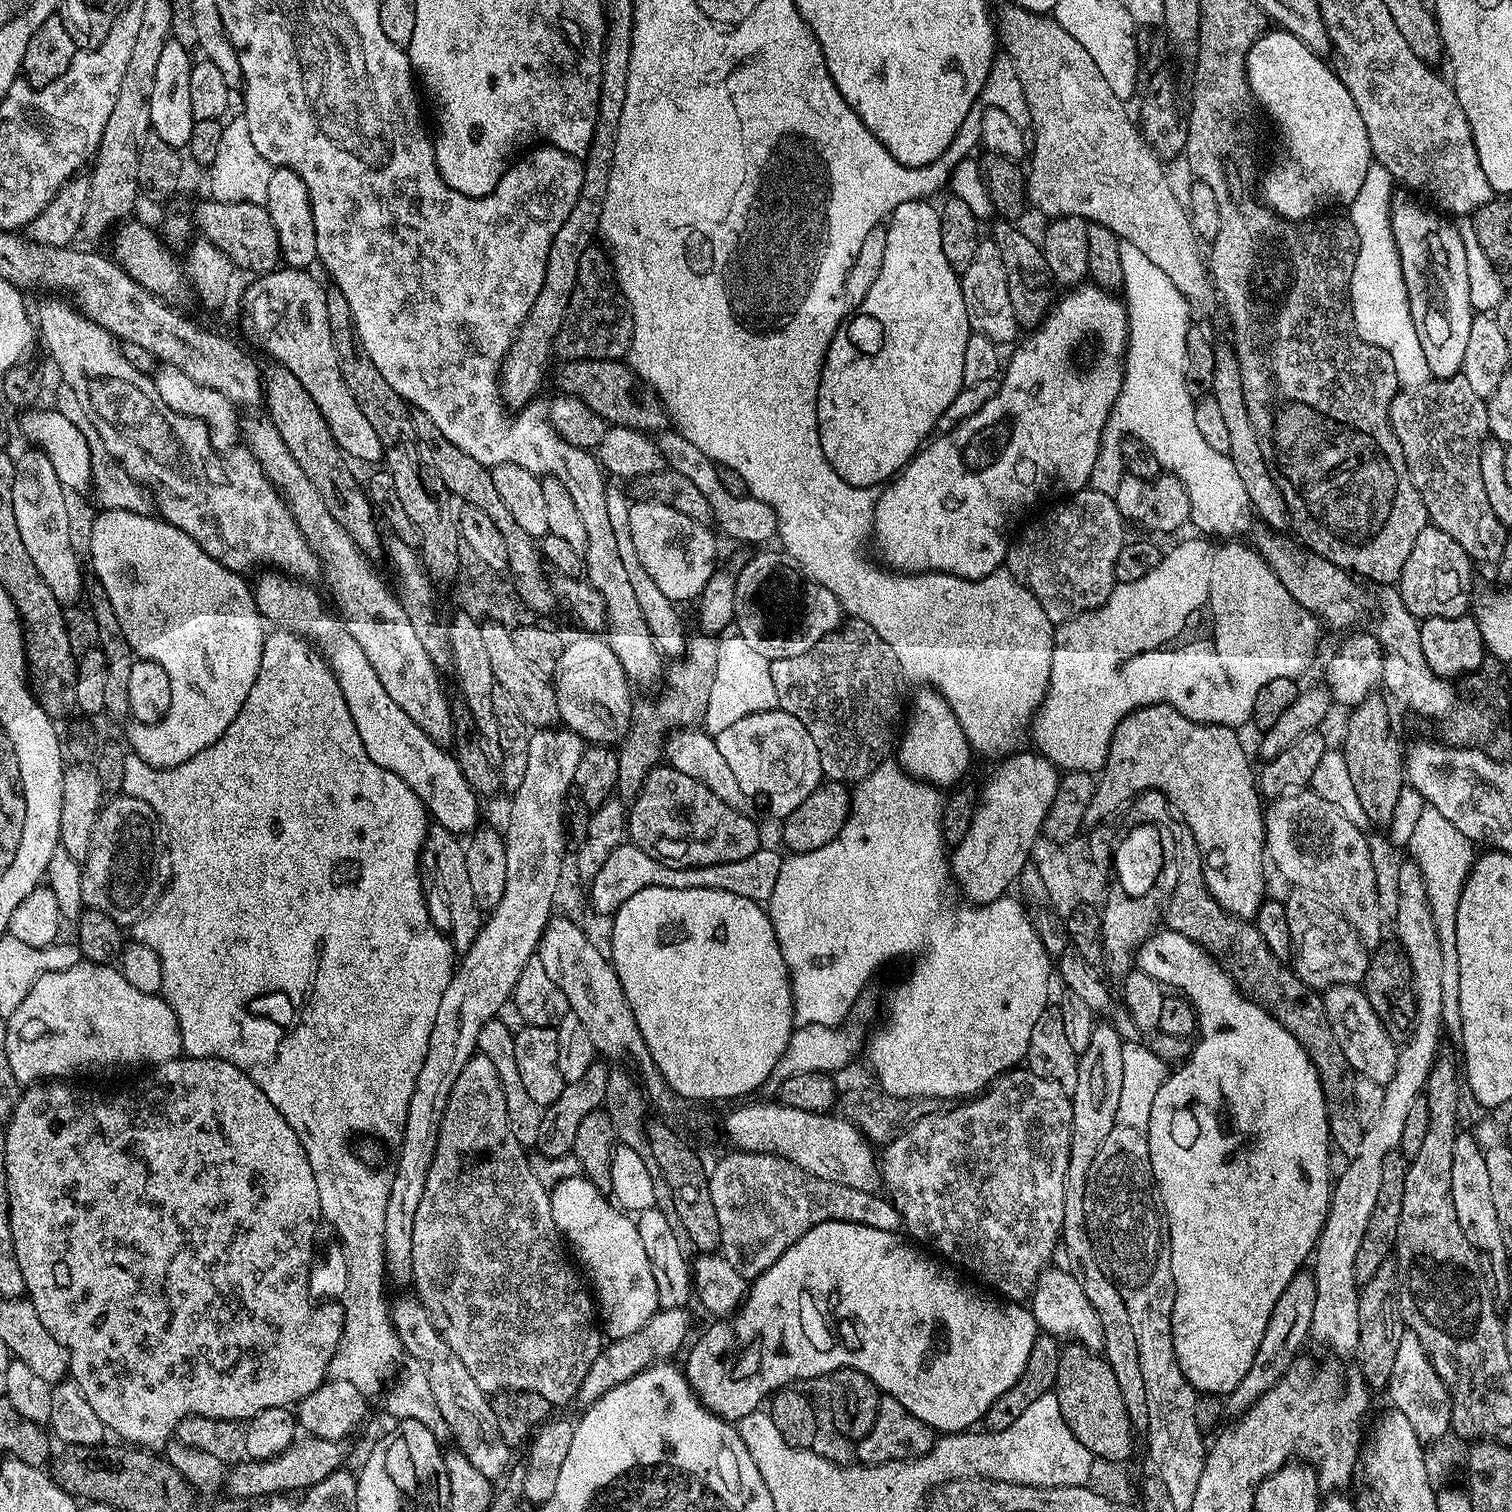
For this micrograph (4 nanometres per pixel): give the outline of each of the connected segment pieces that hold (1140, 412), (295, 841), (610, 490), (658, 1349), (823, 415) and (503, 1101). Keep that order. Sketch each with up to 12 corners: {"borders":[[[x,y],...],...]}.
{"borders":[[[1124,248],[1128,351],[1112,440],[1184,483],[1201,533],[1250,516],[1228,453],[1195,421],[1191,303]],[[272,630],[226,734],[126,755],[188,1058],[300,1135],[328,1367],[402,1360],[387,1175],[452,944],[419,795]],[[612,482],[606,510],[638,610],[664,658],[688,645],[677,605],[658,590],[630,538],[630,496]],[[664,1306],[650,1327],[605,1343],[578,1400],[592,1404],[652,1364],[668,1362],[688,1328],[684,1306]],[[927,199],[824,355],[826,462],[883,486],[966,386],[974,333]],[[474,1054],[455,1079],[444,1132],[468,1156],[524,1153],[493,1062]]]}

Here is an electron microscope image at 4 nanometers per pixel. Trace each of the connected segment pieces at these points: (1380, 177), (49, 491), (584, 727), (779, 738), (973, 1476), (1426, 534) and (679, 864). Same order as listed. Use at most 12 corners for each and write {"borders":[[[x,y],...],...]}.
{"borders":[[[1373,162],[1350,205],[1356,332],[1401,389],[1433,379],[1392,233],[1394,176]],[[39,450],[15,457],[14,522],[61,606],[85,591],[66,489]],[[603,635],[560,650],[563,727],[616,746],[634,711],[628,675]],[[773,710],[714,739],[745,798],[772,816],[822,783],[806,726]],[[1055,1391],[1007,1430],[941,1435],[950,1480],[1087,1485]],[[1435,526],[1398,581],[1419,621],[1469,615],[1472,557]],[[650,770],[626,836],[677,868],[738,862],[756,824],[702,782]]]}

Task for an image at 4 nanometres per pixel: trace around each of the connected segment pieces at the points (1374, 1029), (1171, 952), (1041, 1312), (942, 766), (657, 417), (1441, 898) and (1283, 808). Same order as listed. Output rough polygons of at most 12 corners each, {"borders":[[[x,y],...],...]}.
{"borders":[[[1363,987],[1323,993],[1352,1071],[1388,1084],[1398,1044]],[[1190,938],[1135,967],[1198,1037],[1146,1129],[1174,1354],[1250,1370],[1326,1222],[1298,1040]],[[1067,1269],[1036,1280],[1030,1311],[1047,1335],[1104,1347],[1094,1306]],[[924,686],[898,740],[912,779],[948,790],[974,753],[936,689]],[[565,360],[556,384],[609,425],[659,434],[664,404],[624,360]],[[1425,806],[1407,855],[1442,946],[1444,1032],[1459,1038],[1458,898],[1468,840]],[[1311,790],[1271,801],[1267,859],[1380,947],[1368,836]]]}

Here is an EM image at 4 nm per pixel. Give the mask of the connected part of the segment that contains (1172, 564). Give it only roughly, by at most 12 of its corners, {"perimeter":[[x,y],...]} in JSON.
{"perimeter":[[1182,541],[1055,629],[1030,737],[1099,773],[1169,704],[1243,729],[1321,621],[1255,547]]}

